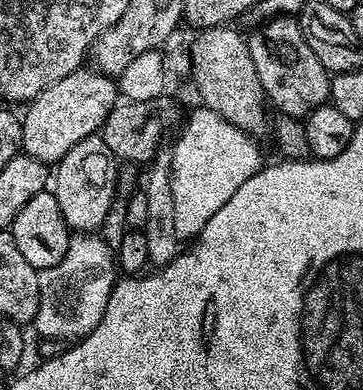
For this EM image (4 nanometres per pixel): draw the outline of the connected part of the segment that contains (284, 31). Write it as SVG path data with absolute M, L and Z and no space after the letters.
M275 16L265 23L263 30L249 35L252 64L256 64L256 76L260 76L262 93L278 114L287 114L302 120L318 106L330 101L331 74L324 64L316 60L316 52L308 48L298 19L294 16Z

